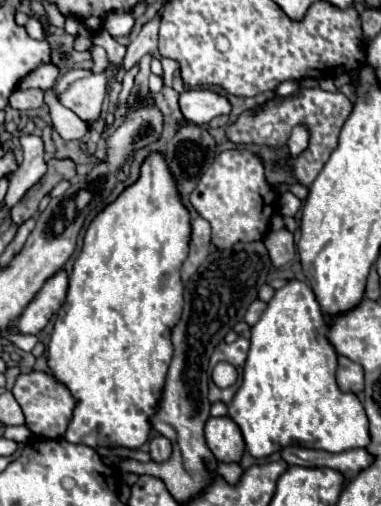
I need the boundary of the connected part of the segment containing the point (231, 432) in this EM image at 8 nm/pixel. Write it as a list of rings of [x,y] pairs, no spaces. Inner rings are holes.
[[[210,418],[206,422],[206,442],[212,454],[224,462],[240,462],[246,450],[240,428],[232,418]]]

